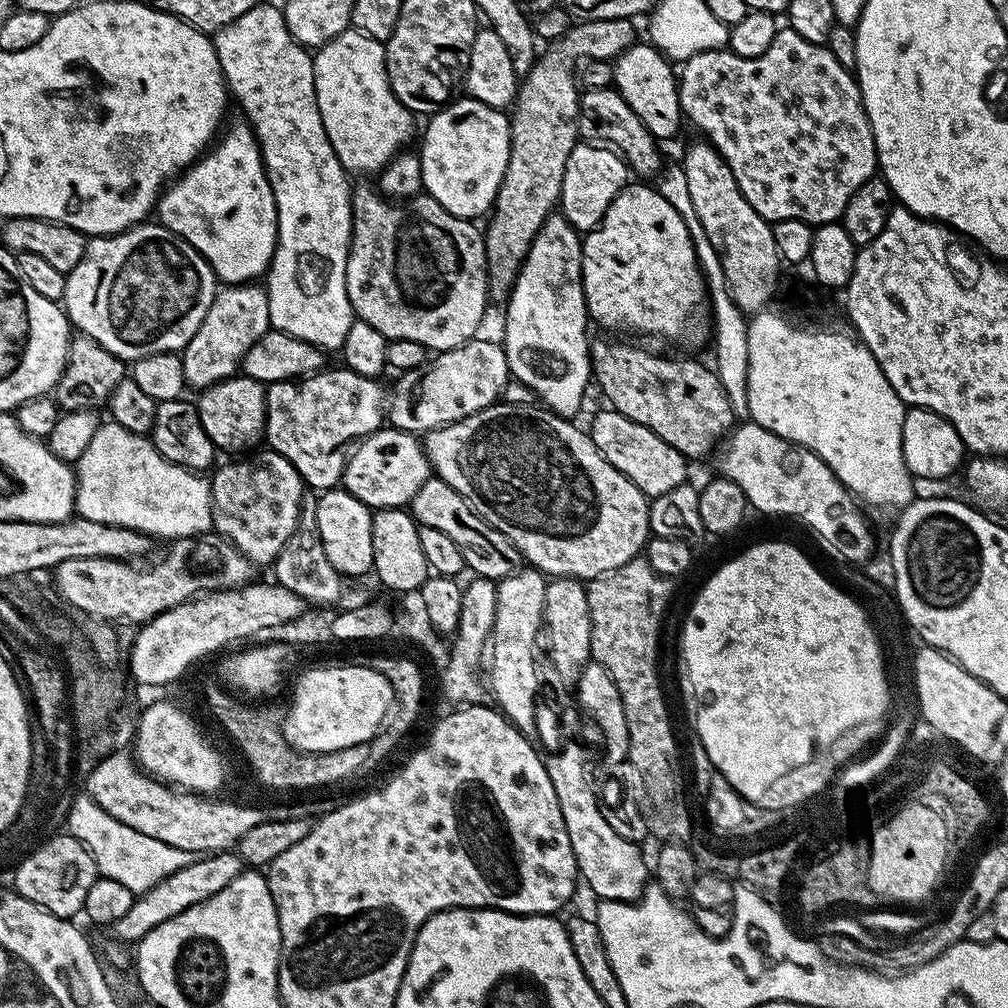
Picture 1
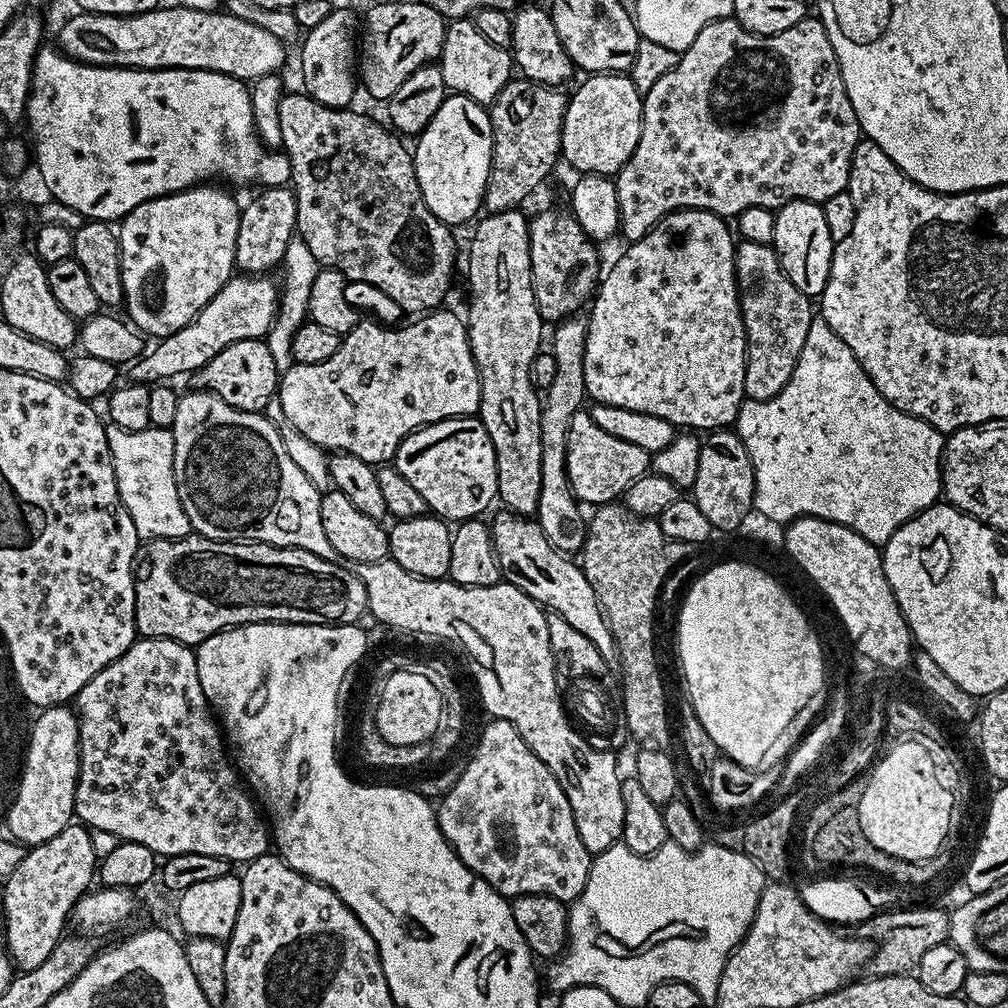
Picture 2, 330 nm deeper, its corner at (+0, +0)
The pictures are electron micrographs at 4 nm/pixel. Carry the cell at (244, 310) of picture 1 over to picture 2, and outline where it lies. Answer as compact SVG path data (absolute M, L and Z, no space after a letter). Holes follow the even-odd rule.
M288 186L265 187L248 205L245 203L241 207L235 267L244 274L268 274L271 273L271 268L279 269L284 262L286 246L296 235L296 193Z

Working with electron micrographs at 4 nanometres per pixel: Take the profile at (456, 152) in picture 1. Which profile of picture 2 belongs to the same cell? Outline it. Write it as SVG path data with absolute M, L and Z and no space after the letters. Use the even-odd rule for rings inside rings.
M449 94L415 144L418 186L432 213L443 224L457 226L466 223L476 211L481 211L492 165L492 117L489 109L469 96Z

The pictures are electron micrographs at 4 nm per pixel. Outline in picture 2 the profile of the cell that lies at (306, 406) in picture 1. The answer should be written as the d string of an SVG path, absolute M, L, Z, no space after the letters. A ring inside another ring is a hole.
M433 310L421 315L419 318L413 319L416 320L413 324L408 324L405 328L383 328L382 325L375 324L368 318L361 319L360 323L354 326L354 330L347 332L341 339L338 350L334 350L334 354L330 354L330 358L326 358L326 362L318 362L317 364L293 363L291 368L283 369L282 375L279 377L278 402L280 400L280 408L284 411L285 418L296 427L293 429L299 435L305 436L310 442L323 449L325 453L339 454L345 452L354 458L362 458L362 462L367 464L384 466L395 457L398 446L411 432L418 431L426 424L437 424L455 416L476 416L480 410L480 375L470 350L468 329L461 317L459 320L454 313L444 311Z

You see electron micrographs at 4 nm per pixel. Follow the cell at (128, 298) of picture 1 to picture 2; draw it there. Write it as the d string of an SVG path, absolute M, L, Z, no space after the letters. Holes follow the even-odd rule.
M197 186L147 200L119 221L123 307L128 308L127 319L145 337L163 338L182 330L233 275L241 205L230 193L212 187L220 186Z

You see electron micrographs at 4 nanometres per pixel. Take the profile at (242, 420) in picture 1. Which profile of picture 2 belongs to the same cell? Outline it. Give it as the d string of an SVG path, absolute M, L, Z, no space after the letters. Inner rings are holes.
M243 339L241 342L232 343L225 350L220 351L207 363L207 366L200 368L193 373L193 384L197 389L215 392L223 398L232 408L240 409L243 412L259 412L264 409L275 397L279 387L280 369L274 364L274 358L270 355L270 348L267 341L263 339Z

